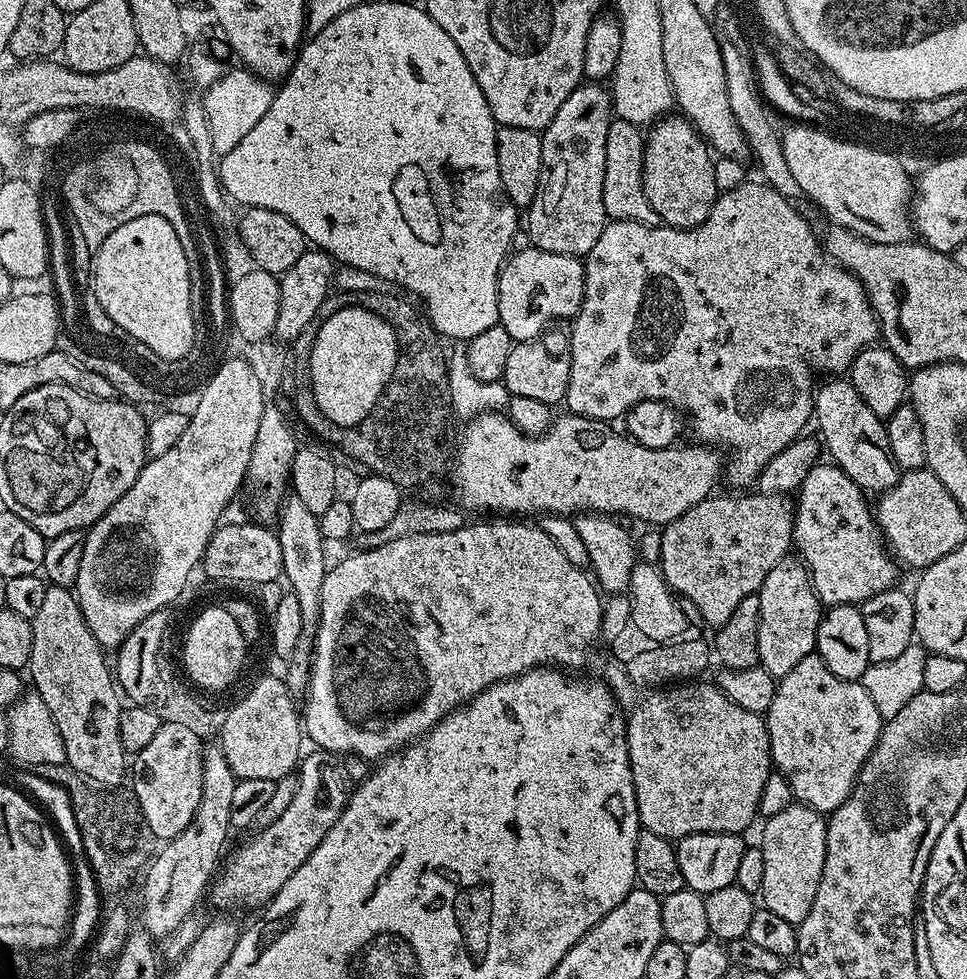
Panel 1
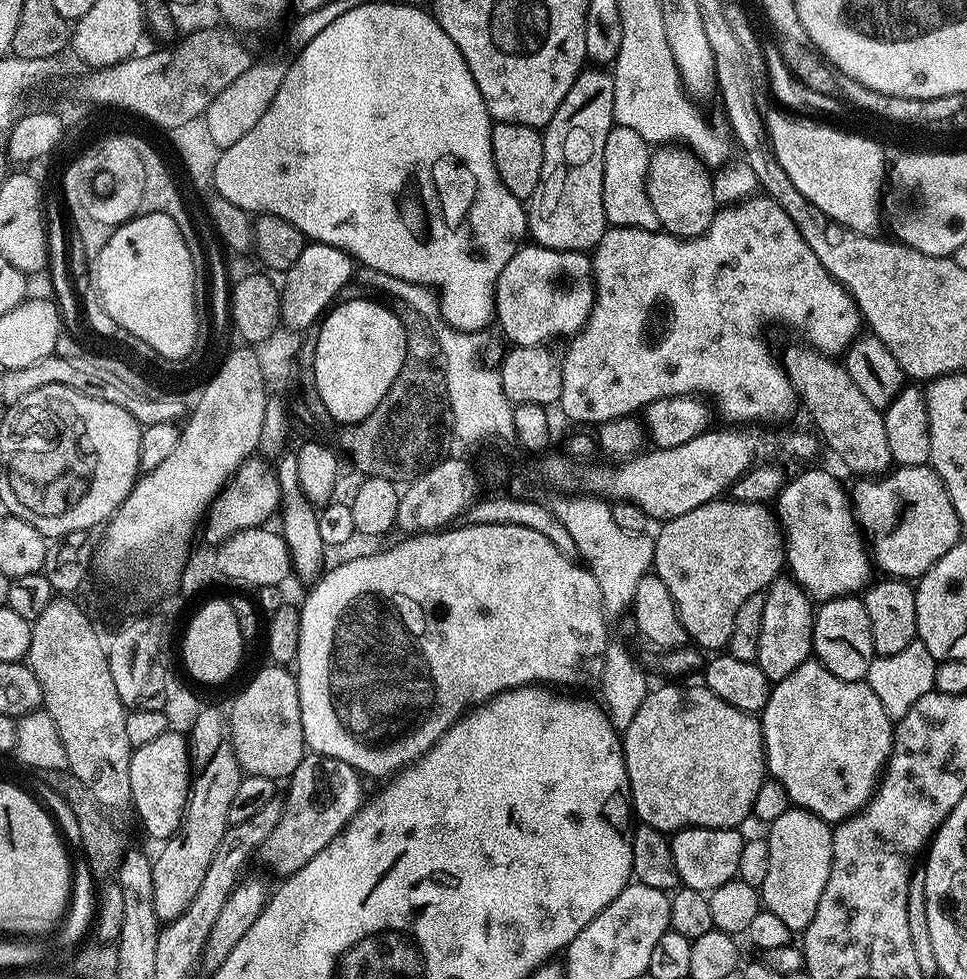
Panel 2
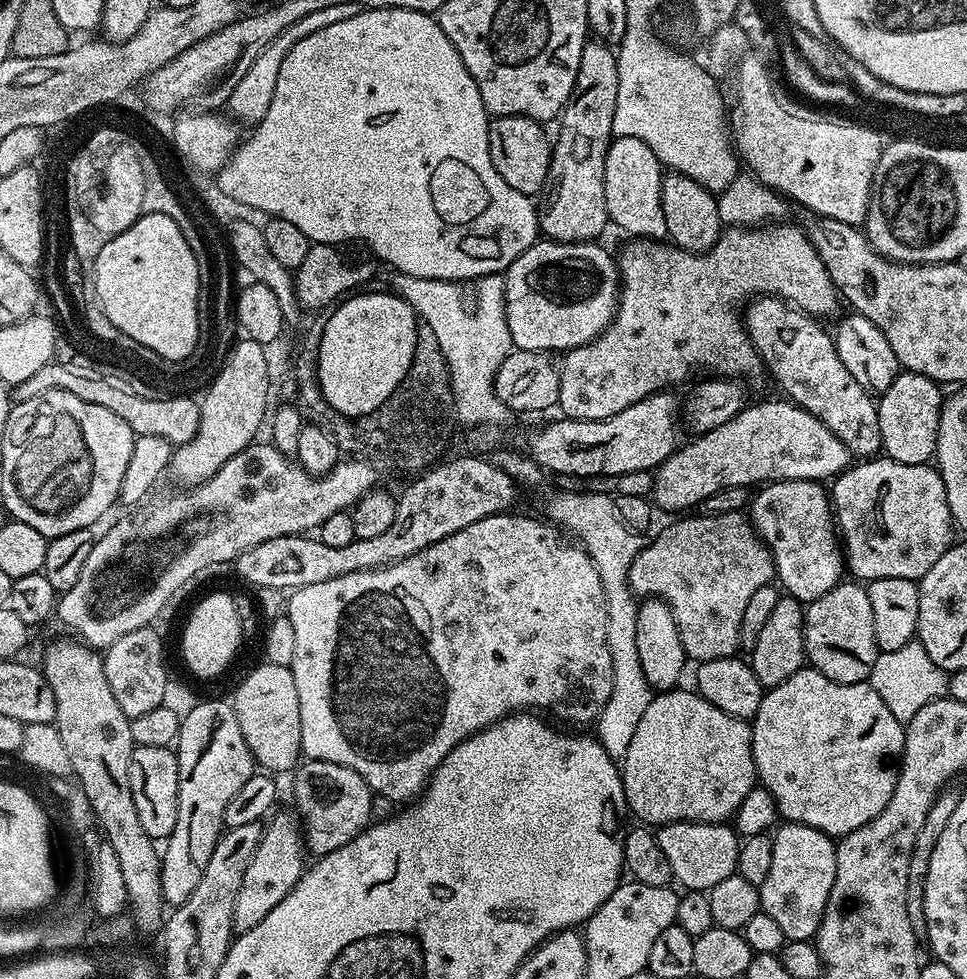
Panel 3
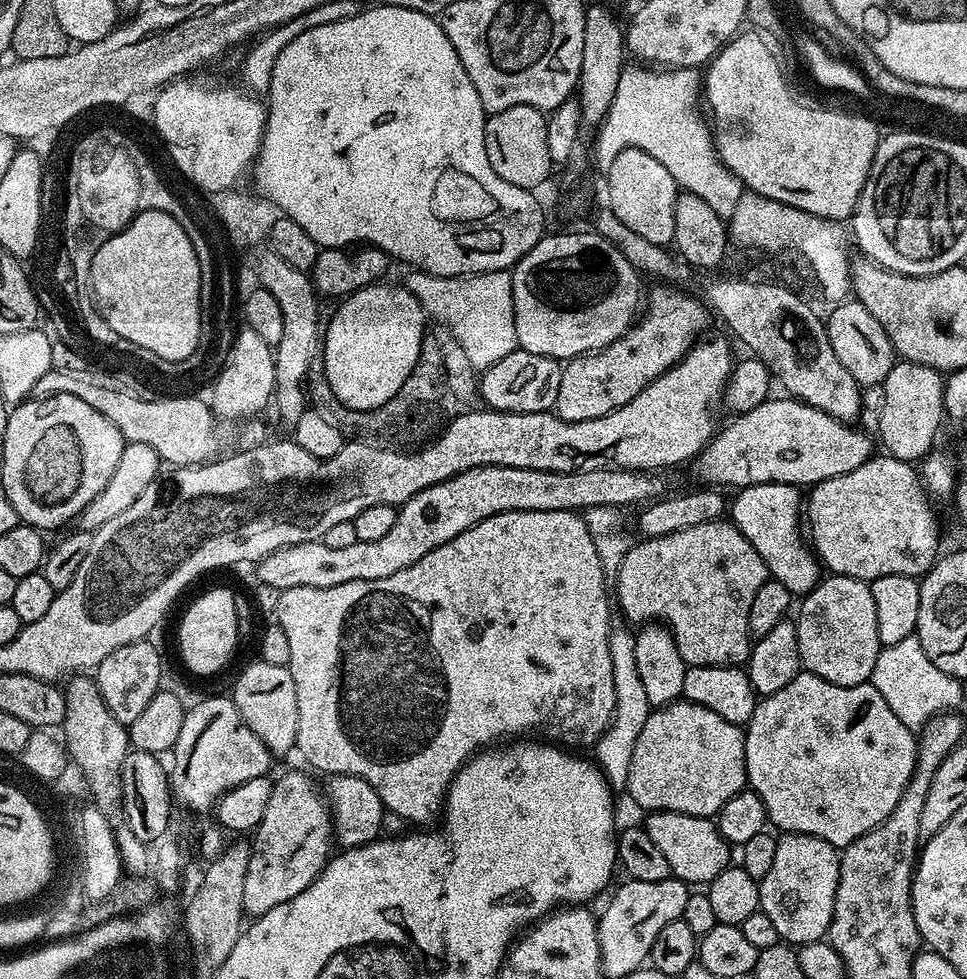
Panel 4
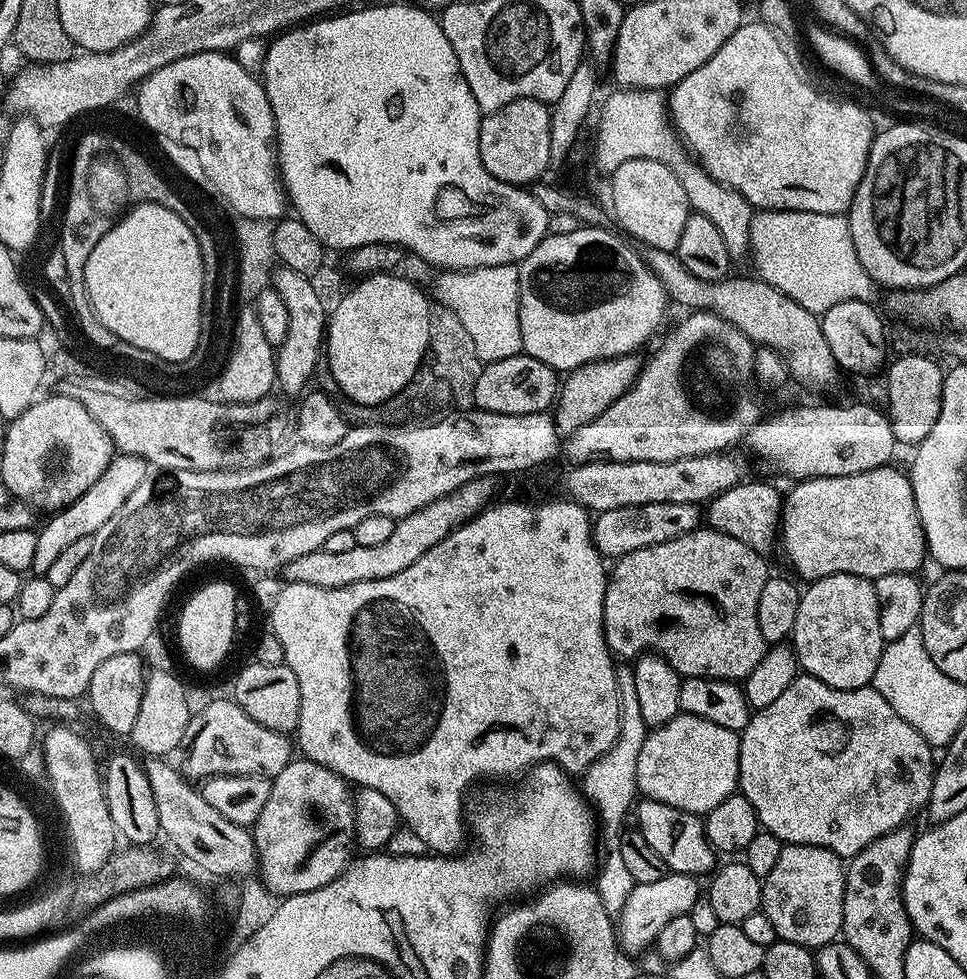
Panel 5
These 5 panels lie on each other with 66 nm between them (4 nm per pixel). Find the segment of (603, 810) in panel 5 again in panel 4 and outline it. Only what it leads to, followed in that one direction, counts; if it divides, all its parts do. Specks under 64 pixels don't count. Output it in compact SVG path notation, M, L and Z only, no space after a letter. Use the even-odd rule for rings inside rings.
M613 627L608 633L608 641L610 642L610 662L614 662L616 709L608 729L600 735L594 745L594 753L596 752L594 763L613 789L624 790L628 786L630 758L634 758L634 745L638 742L638 734L642 734L642 726L646 726L646 718L654 709L646 698L642 677L638 675L638 661L634 658L635 635L631 631L628 633L624 628Z

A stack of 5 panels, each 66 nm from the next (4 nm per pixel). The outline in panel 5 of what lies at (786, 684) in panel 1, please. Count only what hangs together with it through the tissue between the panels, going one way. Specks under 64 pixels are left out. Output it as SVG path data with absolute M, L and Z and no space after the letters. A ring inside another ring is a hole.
M807 674L797 675L794 682L790 682L790 687L786 689L777 700L765 708L757 708L753 711L750 722L745 726L744 731L739 733L740 737L740 783L738 785L739 795L754 806L754 814L758 814L758 822L761 829L774 838L778 838L781 845L785 844L805 844L806 846L822 846L830 850L835 856L841 858L851 858L857 856L870 842L890 834L895 828L903 828L909 823L915 812L923 813L928 804L931 794L931 784L934 771L934 749L931 744L910 726L910 722L902 722L894 710L890 710L890 702L882 698L875 688L855 688L854 690L838 690L826 686L818 678Z

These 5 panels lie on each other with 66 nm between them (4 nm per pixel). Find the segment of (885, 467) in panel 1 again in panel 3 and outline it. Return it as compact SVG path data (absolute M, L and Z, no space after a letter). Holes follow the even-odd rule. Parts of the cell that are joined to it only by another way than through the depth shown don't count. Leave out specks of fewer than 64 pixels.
M757 296L747 305L743 313L748 337L759 353L763 367L772 371L774 379L780 383L785 397L800 408L814 414L828 427L839 440L848 448L849 453L856 458L872 458L881 451L880 427L876 413L877 401L869 389L863 388L850 374L850 370L838 358L836 342L831 331L823 328L821 321L815 316L809 316L795 304L789 304L778 296Z

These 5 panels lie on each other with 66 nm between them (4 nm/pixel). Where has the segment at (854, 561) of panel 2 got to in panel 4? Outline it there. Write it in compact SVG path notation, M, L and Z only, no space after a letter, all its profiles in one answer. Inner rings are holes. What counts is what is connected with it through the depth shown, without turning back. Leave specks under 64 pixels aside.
M755 484L739 489L730 500L730 519L734 527L742 530L746 542L758 550L758 558L762 558L768 568L769 577L776 584L786 586L796 598L807 596L822 579L822 565L802 531L800 492L794 484Z

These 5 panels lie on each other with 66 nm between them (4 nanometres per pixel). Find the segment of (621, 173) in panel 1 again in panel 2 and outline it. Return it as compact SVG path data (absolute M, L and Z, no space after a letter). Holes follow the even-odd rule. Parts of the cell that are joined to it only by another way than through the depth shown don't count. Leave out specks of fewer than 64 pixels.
M616 124L606 138L606 154L602 170L602 198L609 225L617 228L660 228L658 214L654 214L654 206L648 193L648 171L652 161L653 149L649 141L638 134L638 130L630 130L630 126Z

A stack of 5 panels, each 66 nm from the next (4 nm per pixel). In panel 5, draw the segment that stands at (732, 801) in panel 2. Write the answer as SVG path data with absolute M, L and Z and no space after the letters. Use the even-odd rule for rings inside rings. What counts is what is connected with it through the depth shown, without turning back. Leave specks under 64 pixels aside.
M681 714L661 728L651 729L646 742L642 742L642 751L638 754L636 783L636 791L641 797L666 802L666 806L674 806L678 810L706 814L714 810L718 802L726 802L726 798L737 791L739 783L740 737L734 730L726 730L726 726L714 726L696 716Z

